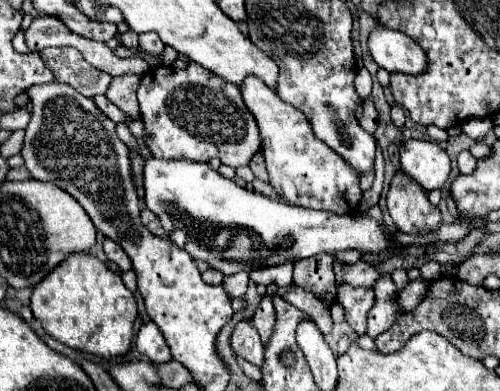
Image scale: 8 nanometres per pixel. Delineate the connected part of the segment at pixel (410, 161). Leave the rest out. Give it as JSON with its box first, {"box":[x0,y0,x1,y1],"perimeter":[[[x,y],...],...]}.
{"box":[401,140,451,192],"perimeter":[[[407,140],[401,144],[401,168],[429,192],[445,184],[451,160],[433,140]]]}

